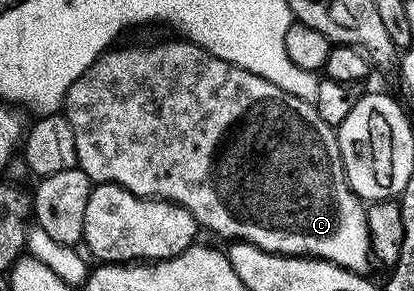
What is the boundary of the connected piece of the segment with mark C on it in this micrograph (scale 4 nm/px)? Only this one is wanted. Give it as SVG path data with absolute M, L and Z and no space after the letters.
M181 40L154 41L151 45L126 45L123 49L107 48L105 53L101 53L90 64L88 71L81 73L76 83L68 87L64 112L76 135L77 168L83 169L90 176L91 182L110 181L113 185L122 185L141 197L160 197L176 201L194 213L199 226L206 228L207 225L222 237L251 241L253 245L268 249L272 253L321 257L323 260L343 265L354 273L369 274L370 265L372 266L372 246L370 227L366 223L368 209L346 181L346 168L342 166L342 152L338 146L335 126L323 119L313 100L284 91L267 77L220 59L195 41Z

